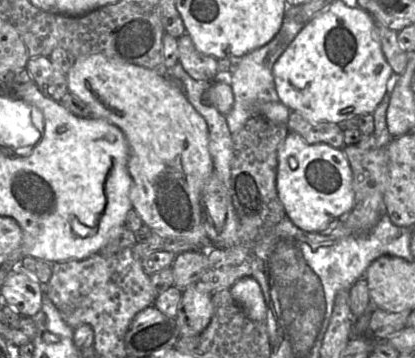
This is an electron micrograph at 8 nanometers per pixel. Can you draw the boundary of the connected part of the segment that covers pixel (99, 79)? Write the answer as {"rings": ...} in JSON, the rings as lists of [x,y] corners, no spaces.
{"rings":[[[102,54],[76,58],[66,78],[69,93],[90,108],[91,117],[106,119],[124,133],[129,146],[127,168],[132,179],[129,197],[142,222],[166,241],[181,240],[189,243],[192,250],[208,250],[211,241],[202,222],[201,197],[214,171],[209,150],[209,129],[184,91],[169,76],[161,76],[148,68]]]}

